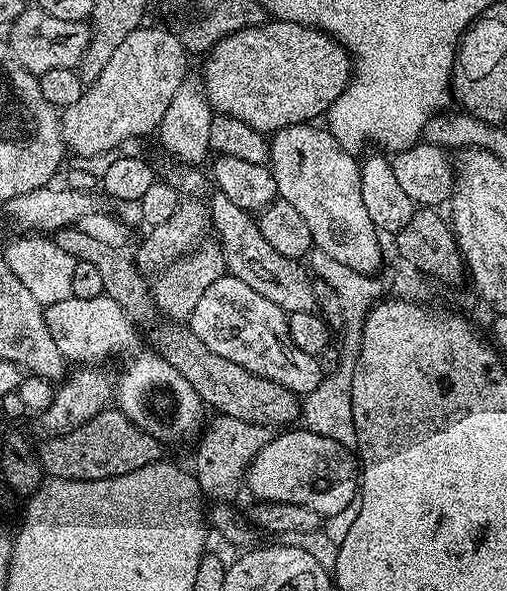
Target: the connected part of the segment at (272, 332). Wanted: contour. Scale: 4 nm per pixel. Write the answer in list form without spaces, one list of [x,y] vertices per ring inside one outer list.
[[[225,273],[213,281],[209,289],[205,289],[201,301],[197,301],[197,306],[193,308],[189,326],[197,337],[201,337],[201,341],[205,341],[208,349],[213,349],[213,353],[249,369],[249,373],[277,381],[277,385],[285,385],[285,389],[304,397],[317,388],[323,375],[316,356],[304,353],[293,345],[287,317],[288,312],[261,297],[261,293],[249,289],[245,281]]]

